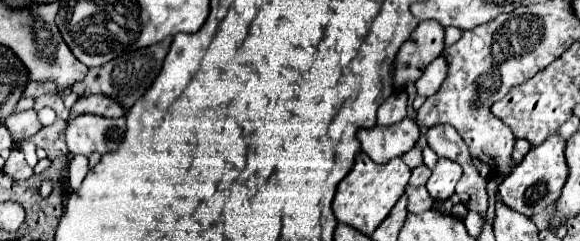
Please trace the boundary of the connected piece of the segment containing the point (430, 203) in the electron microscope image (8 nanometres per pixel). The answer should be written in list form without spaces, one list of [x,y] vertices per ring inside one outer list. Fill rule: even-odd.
[[[408,185],[406,187],[406,195],[408,195],[408,211],[410,213],[422,213],[426,209],[432,209],[434,207],[434,199],[430,199],[428,191],[424,187],[412,187]]]

